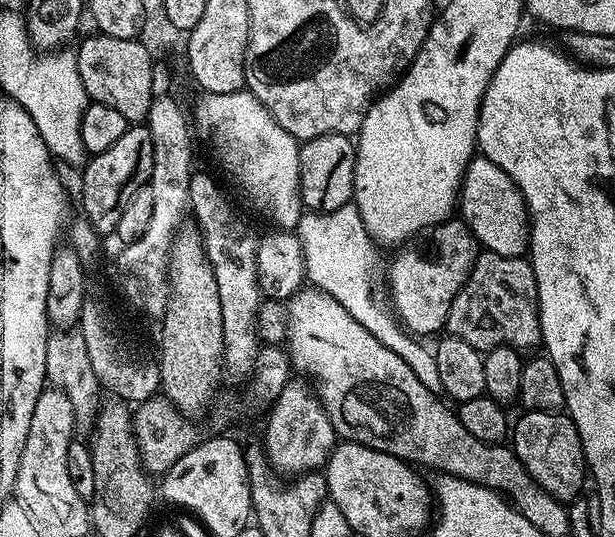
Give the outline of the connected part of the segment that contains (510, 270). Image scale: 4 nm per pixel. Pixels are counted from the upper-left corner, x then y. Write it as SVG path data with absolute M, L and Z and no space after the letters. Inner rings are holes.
M491 251L479 254L478 260L472 265L472 273L468 273L468 281L464 281L460 293L456 293L448 309L445 330L453 338L466 341L472 345L472 349L483 353L497 347L512 347L519 353L526 353L529 347L537 348L542 341L542 326L538 320L536 273L529 258L504 257Z

